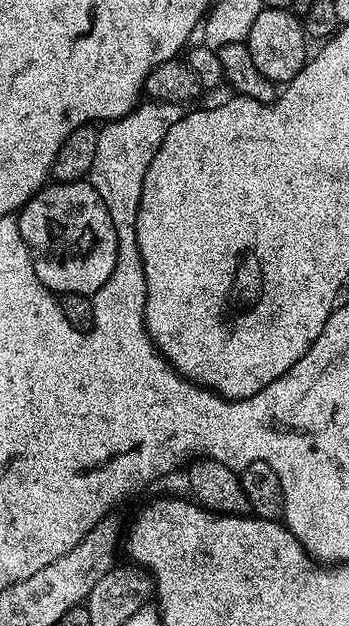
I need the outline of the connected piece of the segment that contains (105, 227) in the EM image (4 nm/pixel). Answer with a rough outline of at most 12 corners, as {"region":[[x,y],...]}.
{"region":[[90,180],[44,185],[17,214],[37,279],[94,295],[119,264]]}

